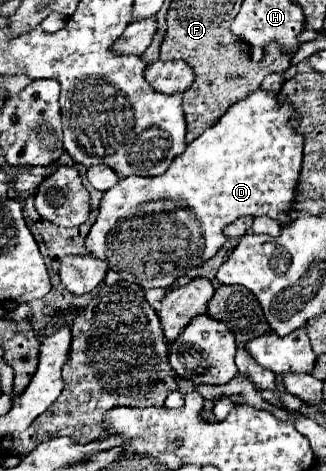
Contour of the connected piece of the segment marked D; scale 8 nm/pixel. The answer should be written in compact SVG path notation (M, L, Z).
M262 88L250 92L246 98L232 104L230 110L212 128L208 128L200 138L196 138L192 144L188 144L186 152L182 156L178 156L162 176L154 176L154 178L128 176L128 178L122 178L114 188L106 190L104 198L100 202L98 218L96 218L96 222L90 230L90 236L86 238L88 254L106 260L112 266L112 270L118 272L122 276L122 280L126 280L126 282L134 282L142 288L170 288L180 276L184 276L192 268L202 266L206 260L210 260L222 248L222 244L226 242L226 236L222 234L222 228L226 224L234 222L240 216L270 216L270 218L276 218L280 212L292 212L296 186L298 186L298 176L300 176L300 170L302 170L302 148L304 148L304 136L290 124L290 120L296 120L296 118L298 118L298 112L294 110L294 106L280 104L278 92L262 90Z

